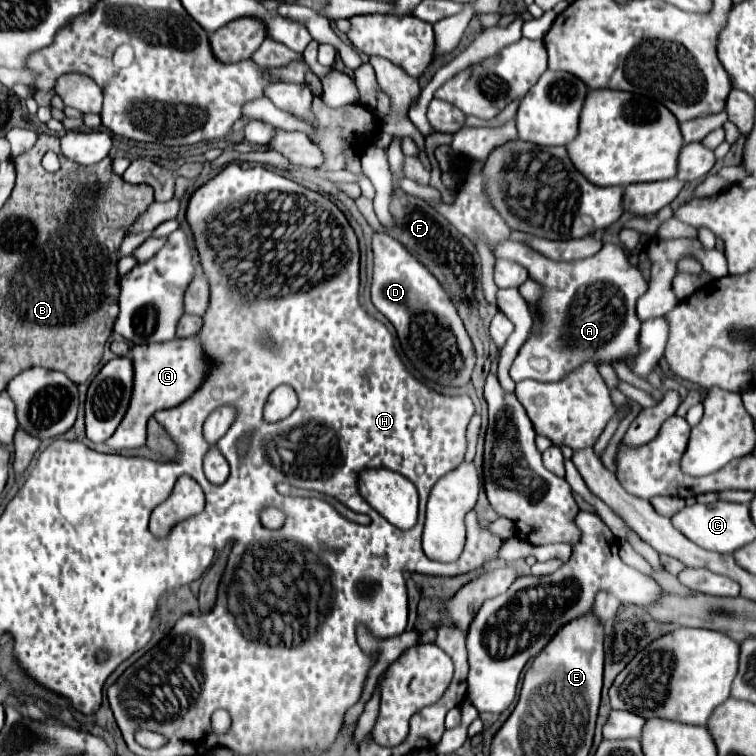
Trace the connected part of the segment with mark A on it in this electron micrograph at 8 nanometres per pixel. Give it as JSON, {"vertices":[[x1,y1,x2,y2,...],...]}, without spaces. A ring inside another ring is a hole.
{"vertices":[[505,241,497,247,497,257,521,263,529,271,529,277,541,283,545,291,537,303,543,317,541,333,537,339,525,341,509,369,515,383,523,379,557,381,583,361,611,363,625,359,629,351,637,351,637,331,641,323,635,315,635,303,647,293,649,285,641,271,629,263,621,245,605,243,603,249,589,259,561,263,543,257,527,243]]}

